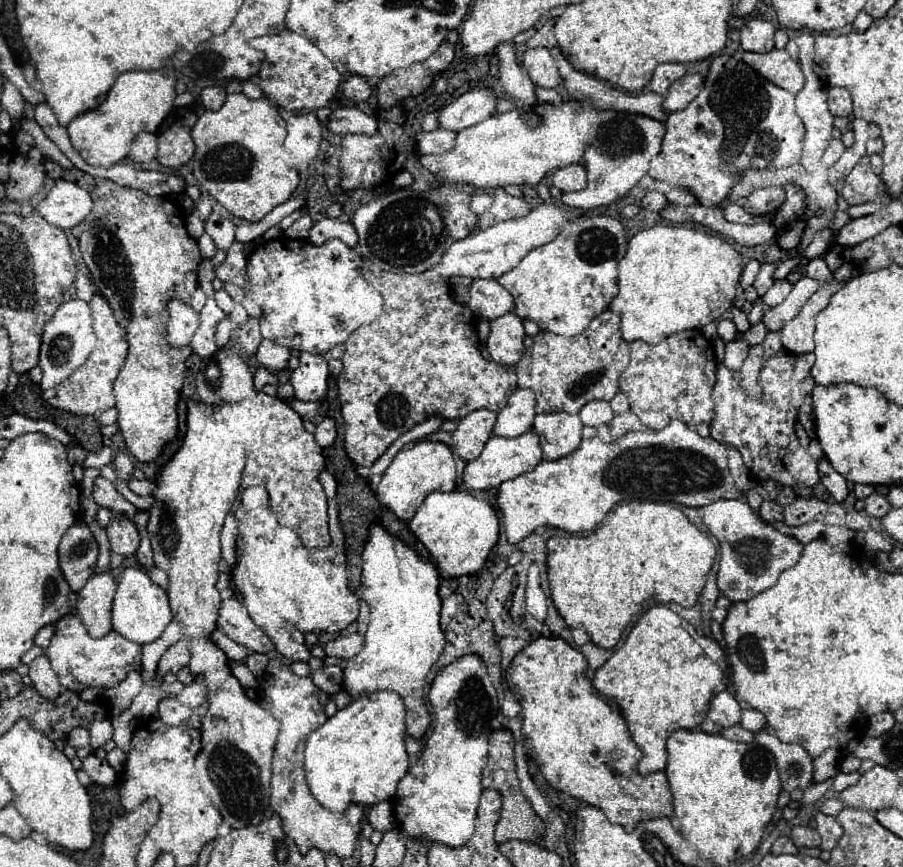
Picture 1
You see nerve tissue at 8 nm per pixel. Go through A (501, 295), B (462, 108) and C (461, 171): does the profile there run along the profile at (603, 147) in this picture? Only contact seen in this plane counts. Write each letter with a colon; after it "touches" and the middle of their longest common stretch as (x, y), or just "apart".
A: apart
B: apart
C: touches (584, 154)

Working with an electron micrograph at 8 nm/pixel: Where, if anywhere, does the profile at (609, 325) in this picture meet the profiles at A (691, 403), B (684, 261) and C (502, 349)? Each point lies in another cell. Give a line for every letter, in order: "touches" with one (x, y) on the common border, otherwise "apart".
A: touches (626, 368)
B: touches (620, 324)
C: touches (521, 355)

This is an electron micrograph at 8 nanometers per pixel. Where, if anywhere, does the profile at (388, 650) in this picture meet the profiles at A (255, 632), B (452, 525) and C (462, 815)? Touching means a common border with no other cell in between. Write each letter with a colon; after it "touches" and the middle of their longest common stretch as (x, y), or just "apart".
A: apart
B: touches (436, 567)
C: touches (431, 714)

